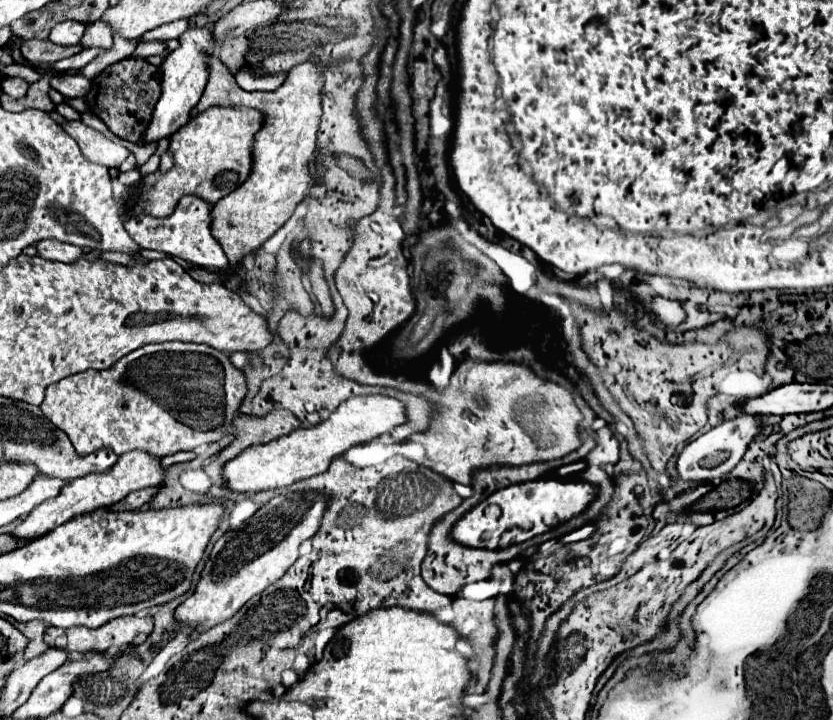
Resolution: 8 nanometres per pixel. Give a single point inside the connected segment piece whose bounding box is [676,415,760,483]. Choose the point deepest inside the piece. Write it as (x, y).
(713, 454)

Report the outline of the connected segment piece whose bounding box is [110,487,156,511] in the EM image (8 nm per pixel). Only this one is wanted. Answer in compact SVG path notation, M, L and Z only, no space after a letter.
M154 487L152 489L144 489L144 491L136 491L136 493L128 495L124 501L112 505L110 511L134 511L134 509L140 509L140 507L144 507L152 499L154 493L156 493Z

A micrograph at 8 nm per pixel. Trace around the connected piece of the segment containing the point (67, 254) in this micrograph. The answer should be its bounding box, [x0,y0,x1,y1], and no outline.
[36,239,82,263]

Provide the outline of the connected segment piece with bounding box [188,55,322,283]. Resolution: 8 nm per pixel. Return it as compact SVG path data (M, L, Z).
M214 55L206 57L206 63L208 63L208 85L204 87L204 95L200 97L198 105L192 111L194 117L214 105L248 107L264 115L262 127L254 135L250 177L236 191L220 199L211 210L211 232L224 248L230 269L224 273L214 273L198 265L188 267L188 273L200 283L224 283L242 263L244 255L256 251L292 217L296 205L304 199L310 187L312 181L310 159L316 149L316 131L320 123L322 77L316 71L314 63L306 61L290 69L286 81L278 89L248 93L238 87L230 71L226 71L226 67Z

